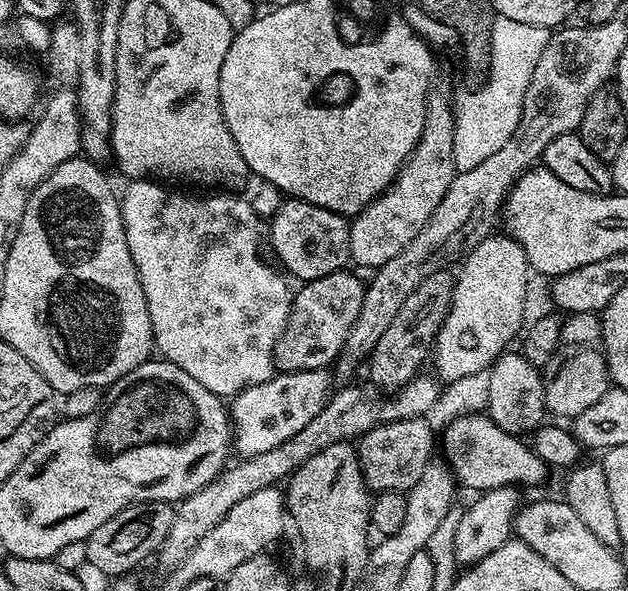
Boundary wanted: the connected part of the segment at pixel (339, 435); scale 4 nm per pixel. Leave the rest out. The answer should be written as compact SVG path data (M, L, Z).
M418 374L414 380L407 382L392 394L382 394L369 386L341 386L341 389L338 387L325 408L319 410L319 414L315 414L315 418L311 418L311 422L307 422L307 426L303 426L299 434L287 438L283 446L275 446L275 450L267 450L267 454L255 454L238 459L238 464L234 468L233 465L226 467L224 472L220 472L207 486L203 486L203 490L180 501L173 514L171 530L156 553L155 560L158 560L165 570L176 568L183 562L183 558L187 558L187 554L191 554L191 550L195 550L195 542L199 542L199 538L203 538L207 530L214 528L227 514L227 510L235 506L235 502L255 494L255 490L272 488L278 482L284 481L293 475L293 471L300 464L307 462L307 458L319 454L319 450L332 444L356 441L380 424L416 416L425 418L443 389L436 375L425 375Z

